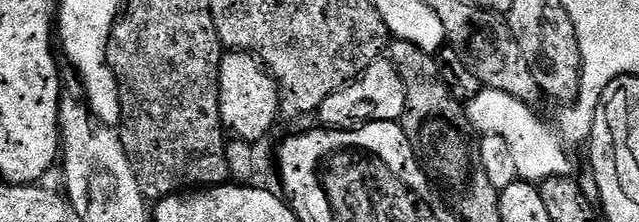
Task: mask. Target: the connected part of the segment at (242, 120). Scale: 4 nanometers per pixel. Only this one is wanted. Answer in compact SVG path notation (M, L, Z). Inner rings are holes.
M247 51L222 54L219 69L219 105L221 122L236 138L254 145L277 123L281 111L281 93L277 80L269 74L260 59Z

